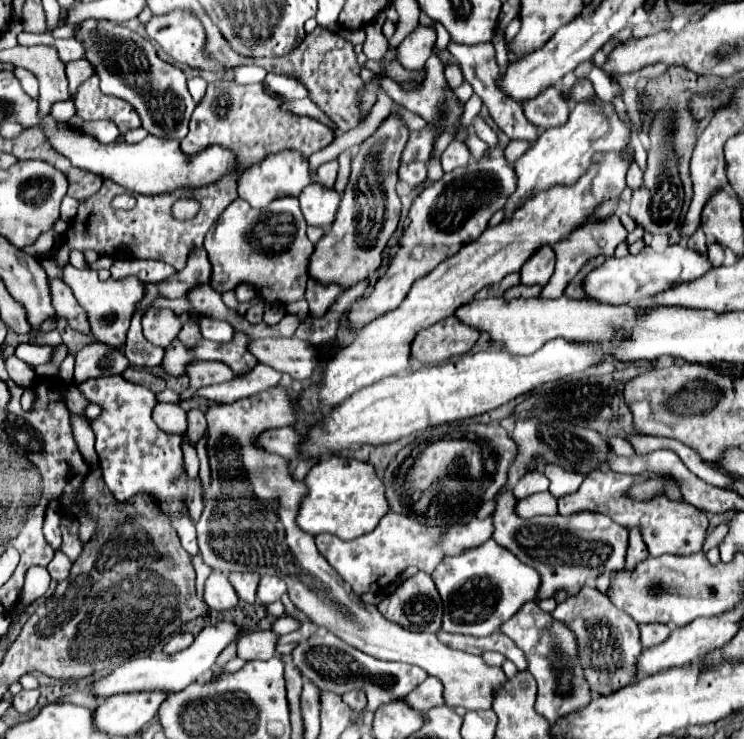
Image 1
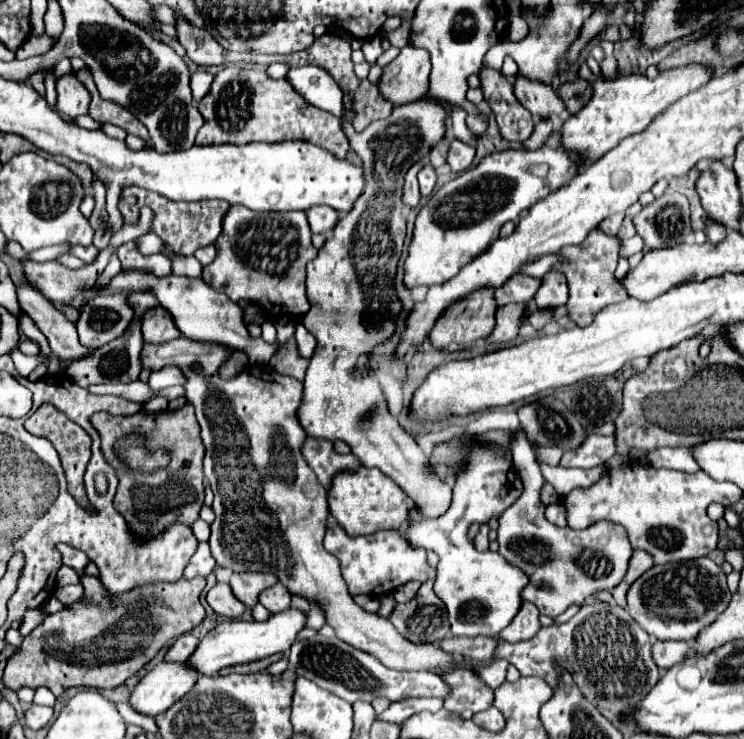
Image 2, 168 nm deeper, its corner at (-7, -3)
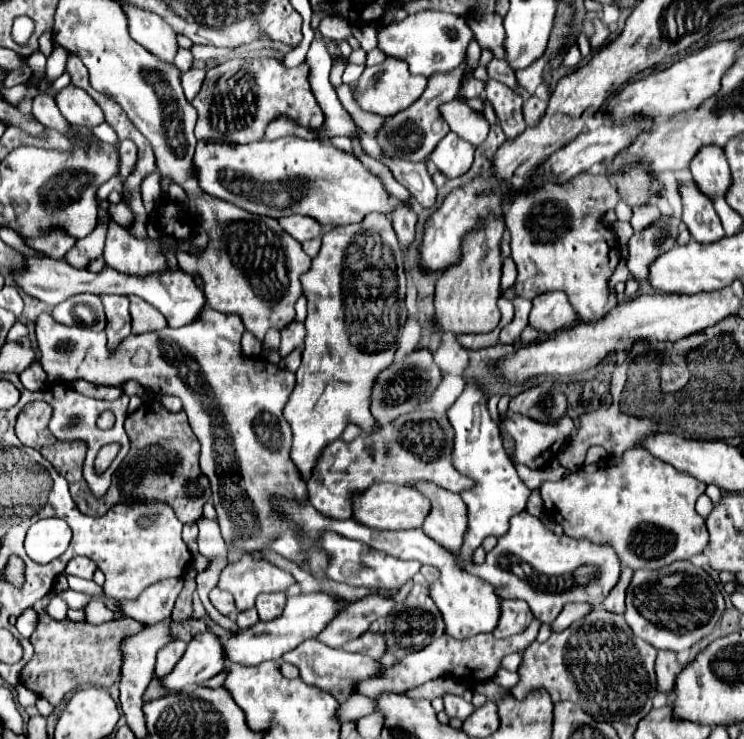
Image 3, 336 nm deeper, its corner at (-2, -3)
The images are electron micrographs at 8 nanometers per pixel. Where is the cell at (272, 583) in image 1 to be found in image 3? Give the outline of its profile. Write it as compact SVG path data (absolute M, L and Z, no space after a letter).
M272 592L272 594L260 594L256 600L256 610L260 614L260 620L274 620L282 614L286 606L286 594L284 592Z

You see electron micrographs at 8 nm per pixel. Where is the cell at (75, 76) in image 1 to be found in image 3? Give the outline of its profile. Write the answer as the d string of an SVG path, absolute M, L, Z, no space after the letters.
M54 46L52 48L52 54L48 56L48 62L46 62L46 76L50 80L58 78L66 70L68 56L70 56L70 52L66 48L62 48L62 46Z

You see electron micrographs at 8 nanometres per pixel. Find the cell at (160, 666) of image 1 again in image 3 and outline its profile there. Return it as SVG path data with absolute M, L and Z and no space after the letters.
M300 594L294 598L288 598L286 608L282 616L270 622L256 622L254 626L246 630L238 630L224 642L224 652L226 660L232 664L260 664L264 660L282 660L282 654L288 652L290 648L296 648L302 640L314 638L334 616L338 614L338 604L334 602L332 596L328 594Z

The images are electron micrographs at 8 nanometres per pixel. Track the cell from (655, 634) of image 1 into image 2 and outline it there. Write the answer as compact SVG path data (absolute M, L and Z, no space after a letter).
M657 640L653 646L653 660L661 670L669 670L671 666L675 666L687 658L687 650L689 650L687 642L673 642L673 640L661 642L661 640Z

